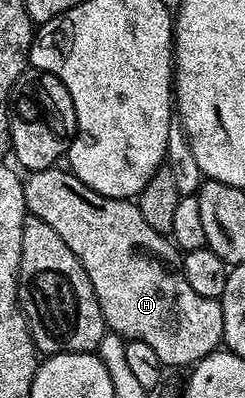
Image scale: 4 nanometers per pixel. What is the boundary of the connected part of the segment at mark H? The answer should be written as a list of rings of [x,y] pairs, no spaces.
[[[59,165],[46,167],[44,171],[30,172],[23,184],[23,192],[25,193],[25,205],[28,212],[34,218],[45,221],[45,225],[49,225],[49,229],[53,229],[53,233],[57,233],[57,237],[61,237],[61,241],[65,241],[65,245],[69,245],[71,252],[81,261],[81,265],[85,269],[85,273],[89,277],[89,281],[99,298],[99,304],[103,310],[103,320],[106,321],[108,328],[112,332],[116,331],[117,334],[124,335],[124,340],[127,341],[132,339],[145,341],[145,345],[149,345],[155,350],[157,357],[163,362],[164,368],[167,369],[171,369],[171,367],[190,368],[192,365],[201,362],[206,355],[220,350],[221,344],[225,339],[225,320],[223,318],[222,302],[217,299],[210,299],[209,297],[201,297],[194,291],[193,285],[189,285],[189,281],[183,276],[181,255],[174,242],[166,234],[155,232],[149,227],[148,222],[141,215],[138,202],[131,199],[110,199],[105,197],[101,193],[89,189],[89,185],[85,185],[77,176],[71,174],[70,170],[64,169]]]

